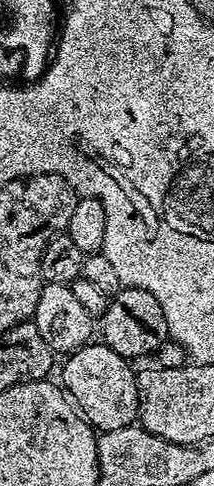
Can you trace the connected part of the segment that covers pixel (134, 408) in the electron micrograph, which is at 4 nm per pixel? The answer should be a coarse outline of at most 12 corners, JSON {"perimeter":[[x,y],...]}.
{"perimeter":[[104,343],[64,358],[60,384],[98,434],[138,420],[137,374]]}

